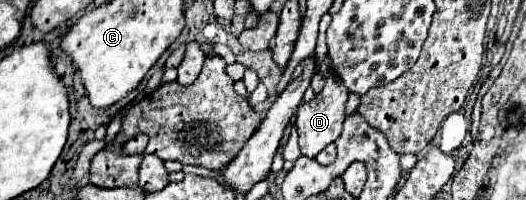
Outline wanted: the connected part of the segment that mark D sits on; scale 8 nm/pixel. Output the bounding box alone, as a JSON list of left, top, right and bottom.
[294,76,348,158]

